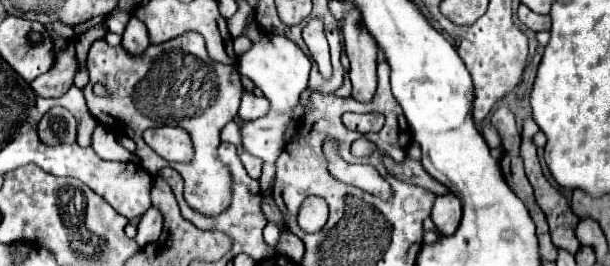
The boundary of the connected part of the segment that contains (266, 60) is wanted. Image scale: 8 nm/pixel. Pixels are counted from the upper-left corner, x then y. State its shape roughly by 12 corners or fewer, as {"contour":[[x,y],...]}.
{"contour":[[265,34],[237,58],[269,114],[234,118],[243,148],[273,186],[283,132],[307,88],[311,62],[287,36]]}

